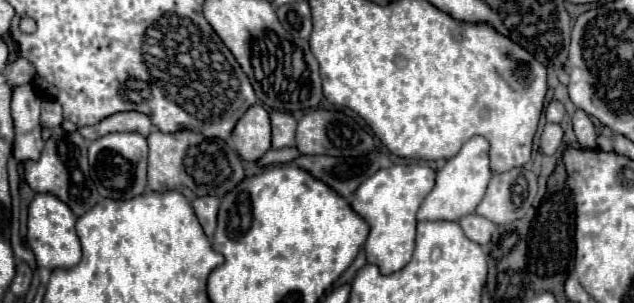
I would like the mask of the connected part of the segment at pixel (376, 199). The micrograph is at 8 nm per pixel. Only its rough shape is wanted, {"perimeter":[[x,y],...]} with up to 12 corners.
{"perimeter":[[375,172],[351,208],[371,228],[367,262],[393,274],[411,260],[415,214],[435,172]]}

